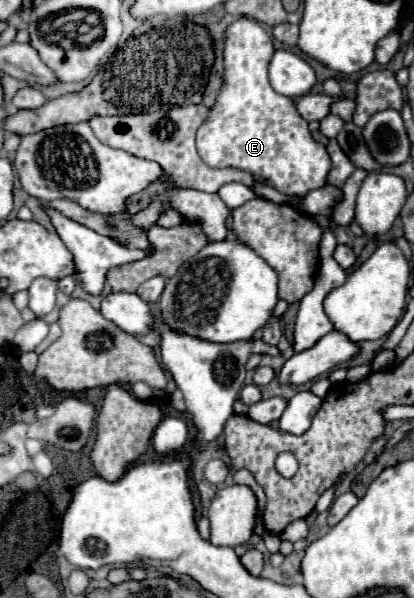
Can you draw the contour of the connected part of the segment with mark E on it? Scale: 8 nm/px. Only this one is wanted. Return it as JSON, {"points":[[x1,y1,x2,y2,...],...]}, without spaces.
{"points":[[242,17,234,21,226,31,226,51,224,51,224,87,210,111,210,119,198,129,196,147,200,157,210,167,240,167,250,171,254,177,268,181,270,187,288,195,306,195,310,189,326,185,326,175,330,169,330,157,326,147,316,143,308,131,308,123,298,115,296,105,290,97,278,95,268,81,268,63,274,55,270,35,252,19]]}

